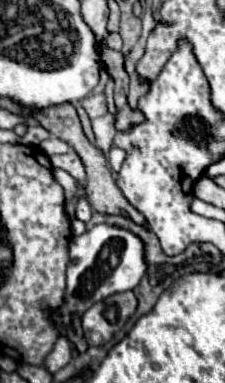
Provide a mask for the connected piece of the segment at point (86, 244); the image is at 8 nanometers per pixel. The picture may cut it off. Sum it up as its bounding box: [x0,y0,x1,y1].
[54,224,148,328]

